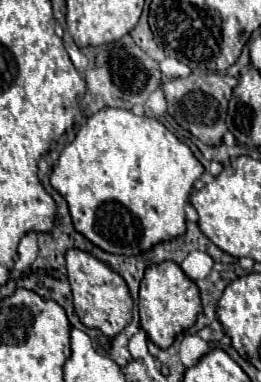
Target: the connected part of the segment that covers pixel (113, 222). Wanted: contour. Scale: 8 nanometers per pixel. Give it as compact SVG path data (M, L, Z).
M104 108L96 114L92 114L88 118L88 122L78 130L76 138L72 144L68 144L62 154L60 154L60 160L58 164L54 166L52 170L52 176L50 176L50 182L52 186L66 198L68 202L68 208L70 208L70 216L72 216L72 222L76 226L76 230L80 234L84 234L92 244L100 246L102 250L106 252L112 252L112 254L126 254L126 256L132 256L132 254L142 254L146 250L150 250L154 244L158 242L166 242L166 240L172 240L180 234L184 234L186 230L186 214L184 214L184 208L188 204L188 198L190 198L190 190L194 186L194 182L200 178L200 174L204 172L204 166L196 160L196 156L192 154L192 150L180 142L160 120L156 118L148 118L148 116L136 116L132 114L130 110L124 110L124 108Z

